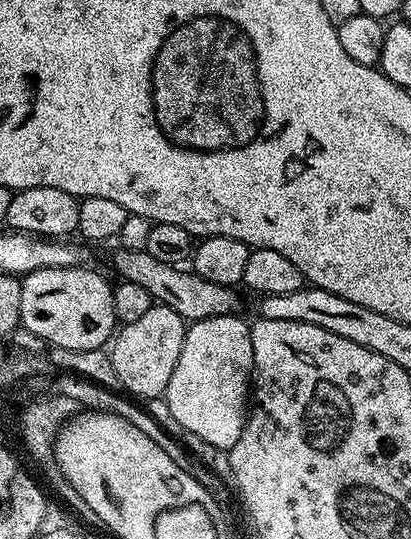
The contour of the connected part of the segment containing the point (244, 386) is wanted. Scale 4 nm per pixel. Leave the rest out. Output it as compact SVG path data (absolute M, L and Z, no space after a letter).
M209 317L193 322L186 330L176 371L172 371L164 394L173 421L192 431L192 435L200 435L204 443L227 451L240 439L240 431L246 426L248 390L254 371L250 325L240 318Z

